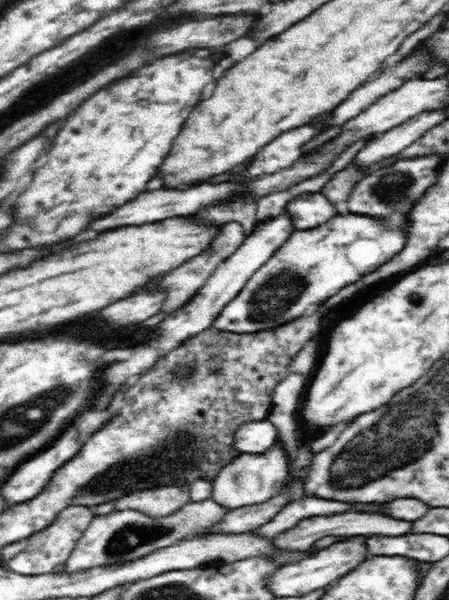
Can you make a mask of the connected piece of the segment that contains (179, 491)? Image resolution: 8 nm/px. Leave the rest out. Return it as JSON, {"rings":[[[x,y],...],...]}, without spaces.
{"rings":[[[170,483],[170,485],[152,487],[142,491],[134,491],[134,494],[124,495],[115,500],[116,511],[134,509],[147,517],[166,518],[173,515],[180,507],[185,507],[191,501],[189,486],[185,483]]]}

